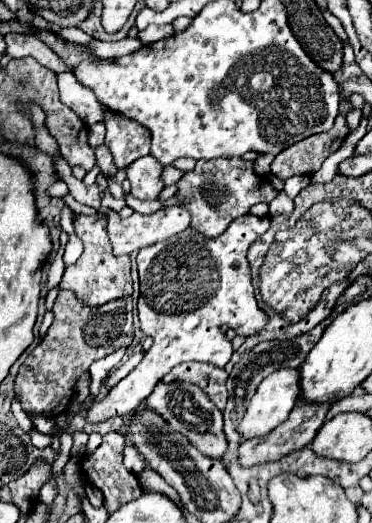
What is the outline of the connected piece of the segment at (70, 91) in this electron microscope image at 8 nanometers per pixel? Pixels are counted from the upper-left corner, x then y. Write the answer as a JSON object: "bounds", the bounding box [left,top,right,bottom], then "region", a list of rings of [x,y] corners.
{"bounds":[57,71,105,125],"region":[[[71,71],[57,75],[59,77],[59,93],[61,93],[61,101],[71,107],[87,125],[93,123],[103,123],[105,121],[105,113],[101,109],[101,105],[97,103],[93,91],[89,91],[87,87],[81,87],[81,83],[77,83],[75,75]]]}

